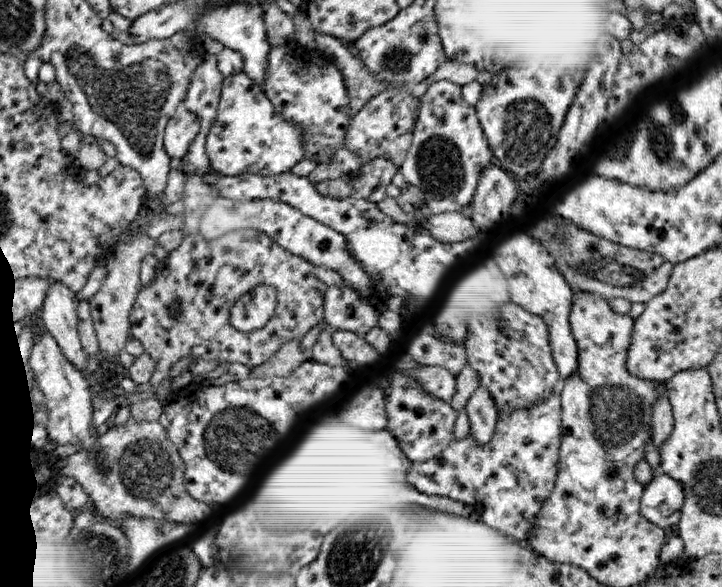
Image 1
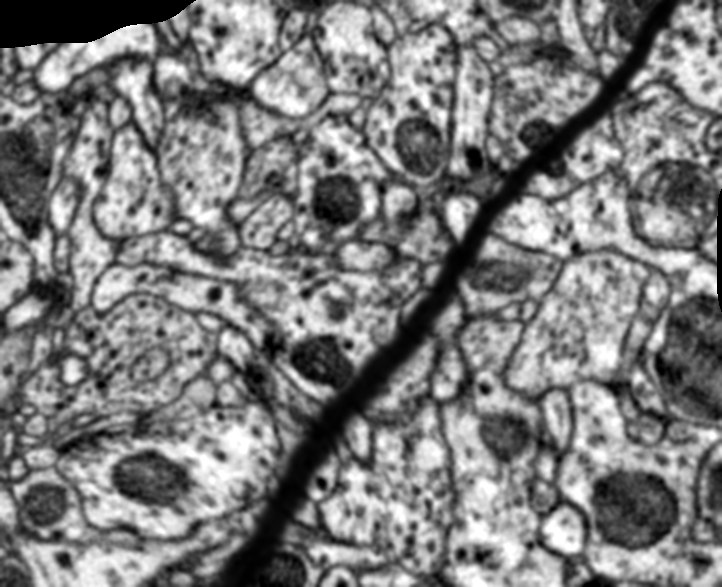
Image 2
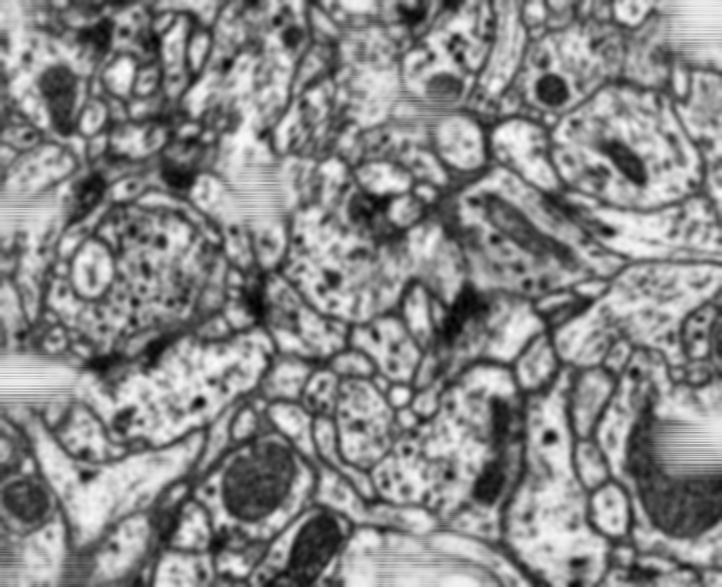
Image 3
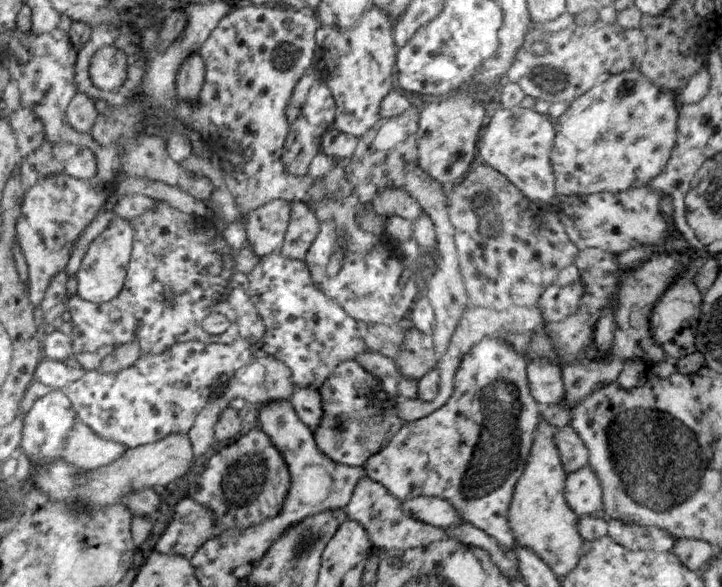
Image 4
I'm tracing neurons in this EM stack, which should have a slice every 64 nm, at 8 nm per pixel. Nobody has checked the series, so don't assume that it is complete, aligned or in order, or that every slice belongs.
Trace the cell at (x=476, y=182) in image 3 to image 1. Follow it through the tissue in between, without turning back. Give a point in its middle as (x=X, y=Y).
(x=590, y=265)

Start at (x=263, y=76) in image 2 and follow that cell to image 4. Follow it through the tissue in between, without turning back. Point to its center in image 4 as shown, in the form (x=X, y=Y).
(x=347, y=0)

